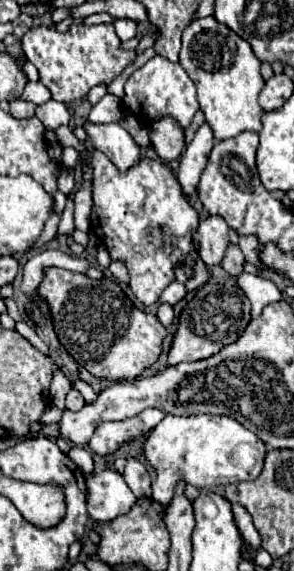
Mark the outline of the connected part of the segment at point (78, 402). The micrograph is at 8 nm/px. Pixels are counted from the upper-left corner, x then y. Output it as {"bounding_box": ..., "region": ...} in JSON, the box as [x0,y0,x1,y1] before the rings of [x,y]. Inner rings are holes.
{"bounding_box":[66,390,84,412],"region":[[[70,390],[68,392],[68,396],[66,396],[66,408],[68,410],[74,410],[74,412],[78,412],[80,408],[84,408],[84,398],[80,396],[80,392],[78,390]]]}

